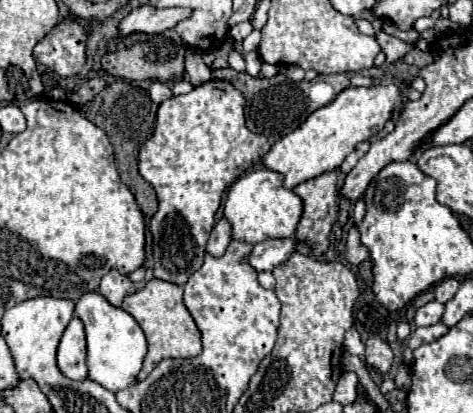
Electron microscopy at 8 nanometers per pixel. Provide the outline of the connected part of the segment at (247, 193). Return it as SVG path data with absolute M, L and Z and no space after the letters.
M252 169L244 173L228 191L224 217L232 225L232 239L244 243L260 243L266 239L286 239L292 237L302 215L302 199L282 187L282 175L270 169Z

